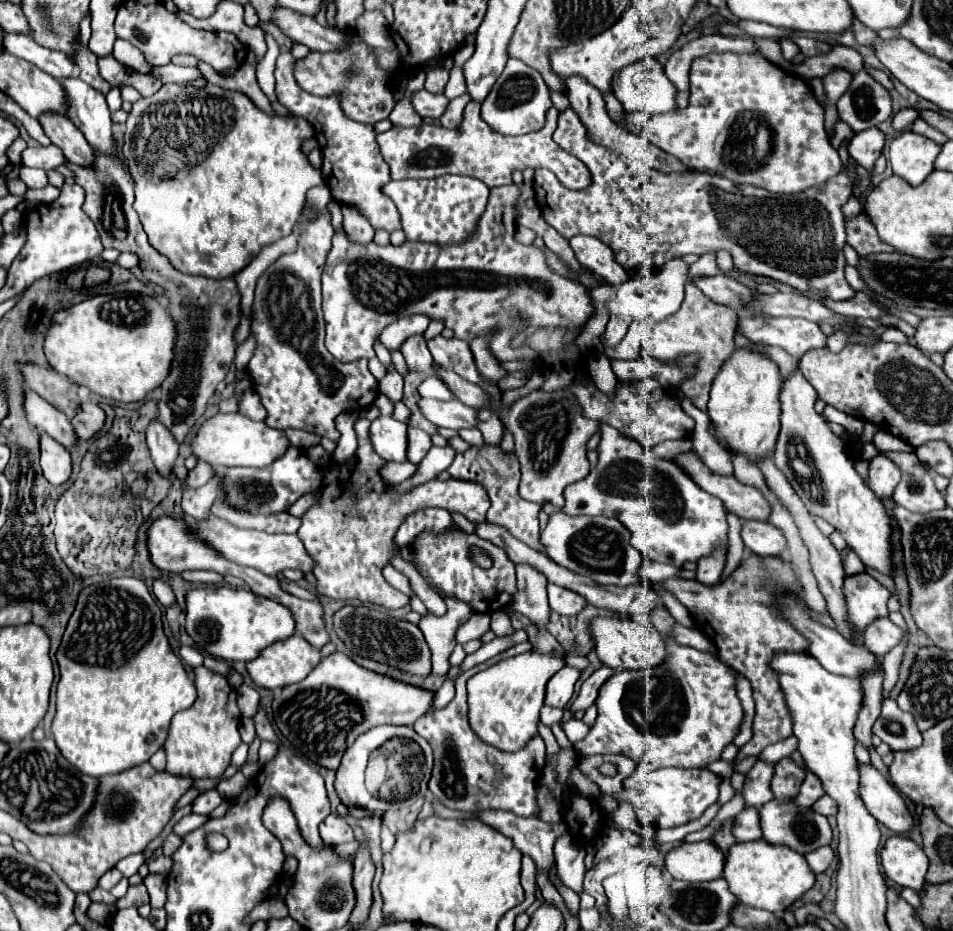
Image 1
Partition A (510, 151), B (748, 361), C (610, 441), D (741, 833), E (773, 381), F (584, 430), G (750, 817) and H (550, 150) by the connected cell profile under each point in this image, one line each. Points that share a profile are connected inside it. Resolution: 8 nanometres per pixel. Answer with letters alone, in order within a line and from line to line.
A H
B E
C
D G
F

